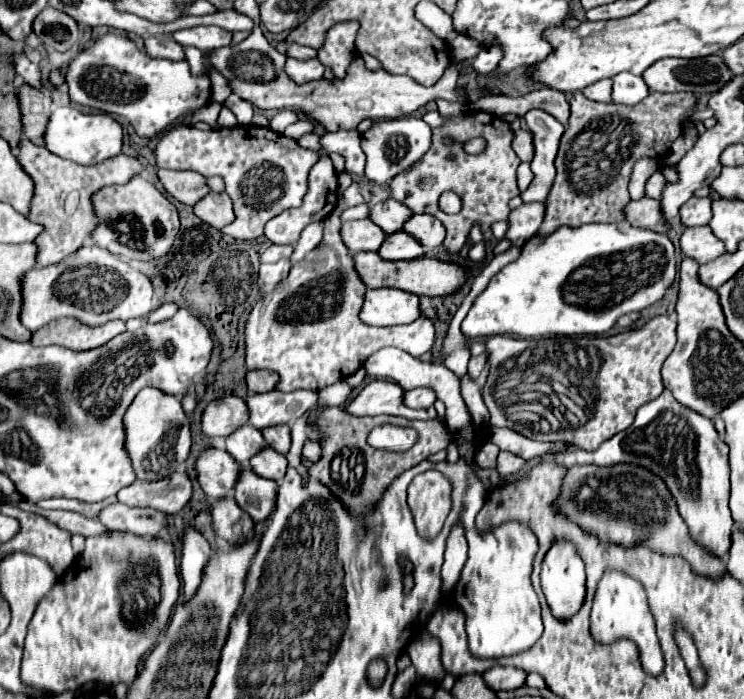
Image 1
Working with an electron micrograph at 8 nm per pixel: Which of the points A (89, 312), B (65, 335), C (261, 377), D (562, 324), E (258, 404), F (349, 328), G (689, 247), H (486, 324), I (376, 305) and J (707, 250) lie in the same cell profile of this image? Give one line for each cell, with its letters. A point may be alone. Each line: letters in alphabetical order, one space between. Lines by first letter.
A
B
C
D H
E
F
G J
I

